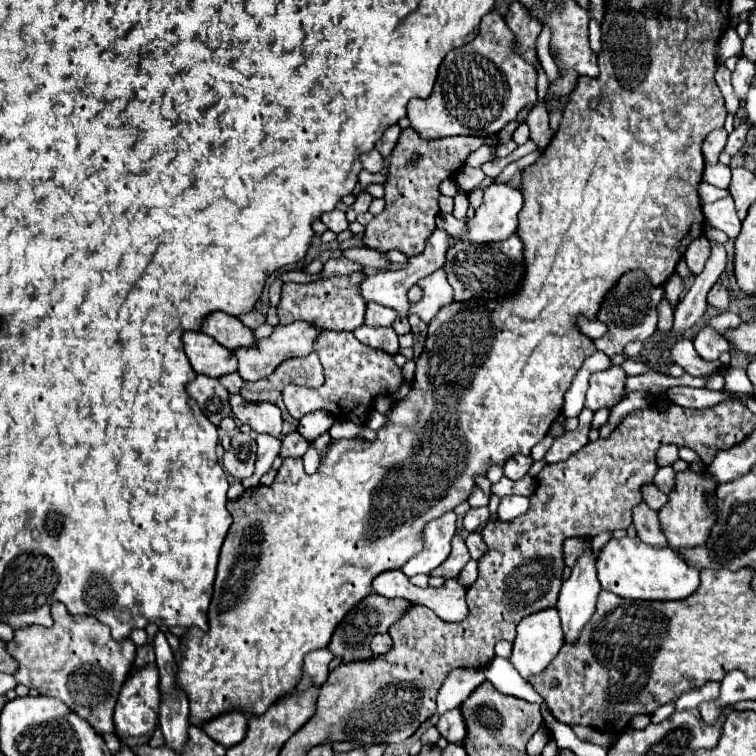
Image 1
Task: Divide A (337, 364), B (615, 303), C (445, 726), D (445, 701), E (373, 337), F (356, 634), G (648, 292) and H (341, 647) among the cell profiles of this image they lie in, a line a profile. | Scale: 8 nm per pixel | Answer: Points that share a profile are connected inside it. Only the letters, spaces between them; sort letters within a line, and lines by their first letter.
A
B G
C
D
E
F H

